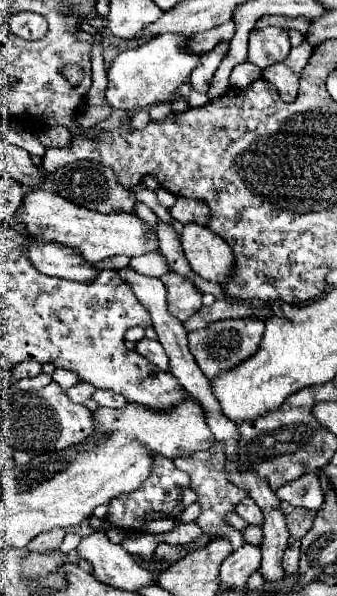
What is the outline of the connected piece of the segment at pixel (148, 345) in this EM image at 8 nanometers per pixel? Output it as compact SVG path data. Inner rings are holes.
M143 338L141 342L137 342L137 348L135 348L141 356L145 356L149 362L153 362L155 366L159 366L161 370L169 372L169 358L161 346L159 340L149 340L149 338Z

